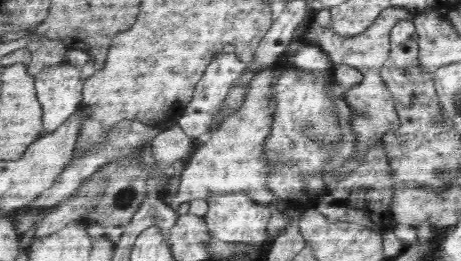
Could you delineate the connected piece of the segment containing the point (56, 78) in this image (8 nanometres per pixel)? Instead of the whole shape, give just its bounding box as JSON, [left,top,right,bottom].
[34,61,84,133]

